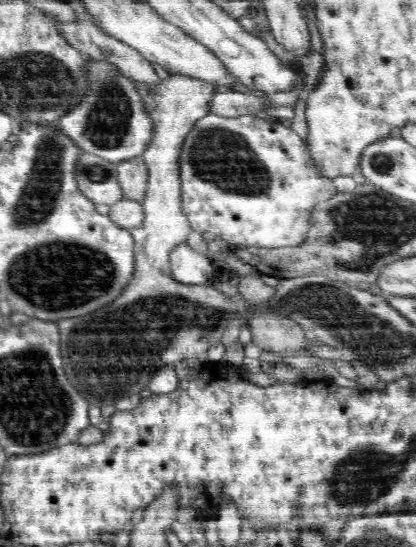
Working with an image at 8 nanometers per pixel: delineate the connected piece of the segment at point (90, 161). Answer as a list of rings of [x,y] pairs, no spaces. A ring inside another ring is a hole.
[[[84,153],[74,169],[78,190],[95,204],[104,203],[111,206],[122,200],[117,165],[96,155]]]

